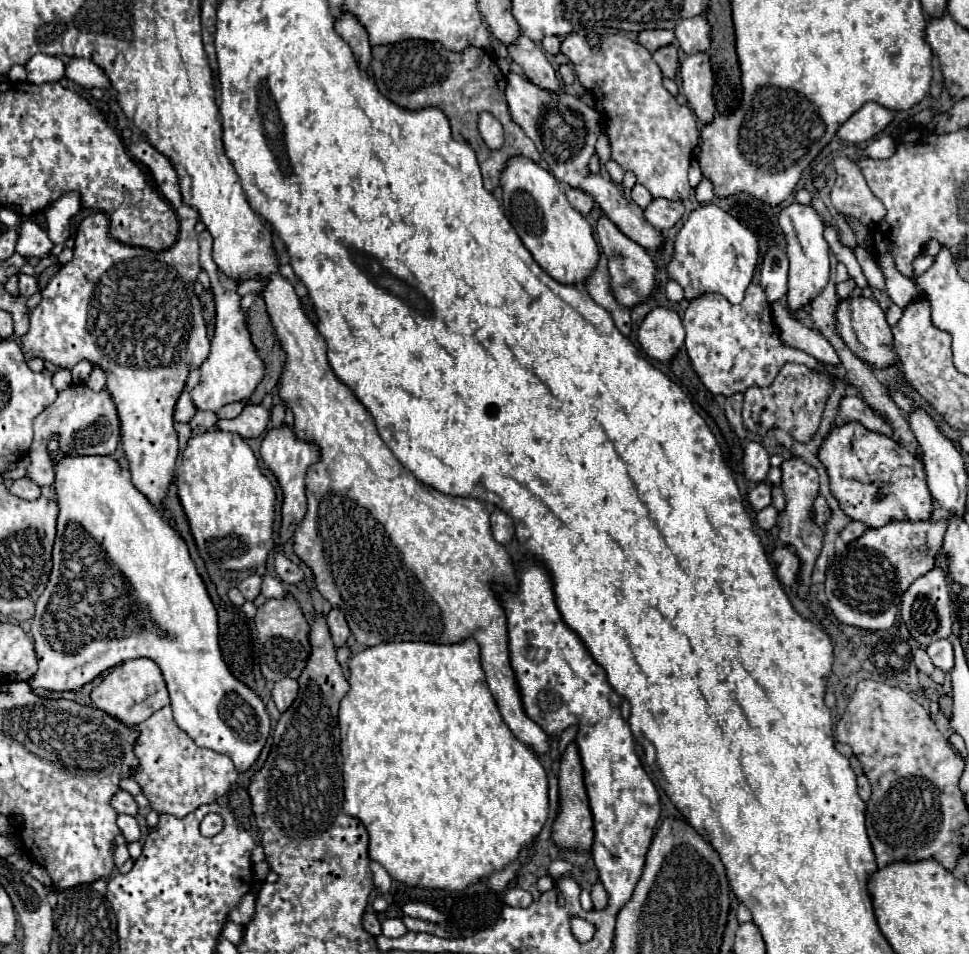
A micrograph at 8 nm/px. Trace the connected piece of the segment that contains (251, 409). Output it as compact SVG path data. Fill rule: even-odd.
M246 403L242 413L228 421L218 421L218 427L222 431L232 431L242 437L258 437L268 429L270 411L262 403Z

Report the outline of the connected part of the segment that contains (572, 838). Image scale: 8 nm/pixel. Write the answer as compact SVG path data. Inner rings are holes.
M572 741L566 751L562 753L562 763L560 763L560 813L554 823L554 841L558 847L576 847L588 851L592 841L594 841L594 819L588 803L588 793L584 785L584 769L582 769L582 759L578 753L576 743Z

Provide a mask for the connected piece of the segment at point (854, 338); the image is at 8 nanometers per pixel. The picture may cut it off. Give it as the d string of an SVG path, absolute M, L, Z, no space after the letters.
M854 297L854 299L848 299L846 303L840 303L836 311L836 323L838 323L838 333L842 335L844 343L870 367L884 369L898 363L892 329L886 321L886 313L880 309L880 305L874 299Z

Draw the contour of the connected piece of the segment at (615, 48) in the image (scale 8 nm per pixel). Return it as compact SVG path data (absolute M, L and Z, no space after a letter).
M570 33L562 41L562 53L572 61L580 83L592 89L596 99L602 103L606 113L606 133L612 143L612 159L622 165L624 171L634 171L638 183L642 183L652 197L664 197L672 201L682 201L690 193L688 167L692 159L692 149L700 141L700 131L696 115L688 105L678 105L676 97L670 95L662 85L662 71L652 59L652 55L640 45L622 35L606 35L600 47L590 47L582 33Z

